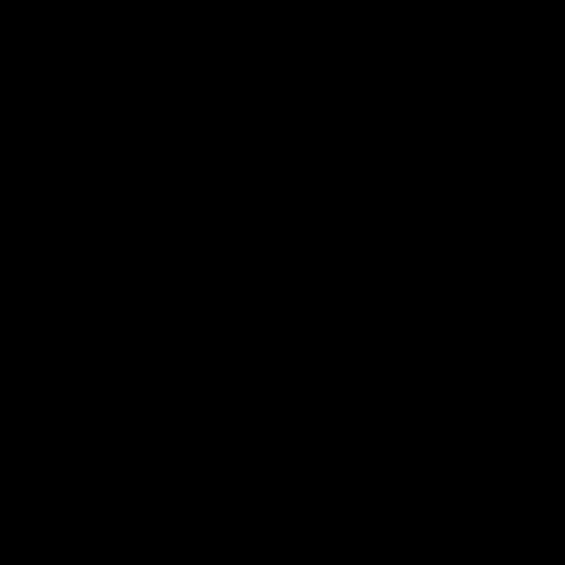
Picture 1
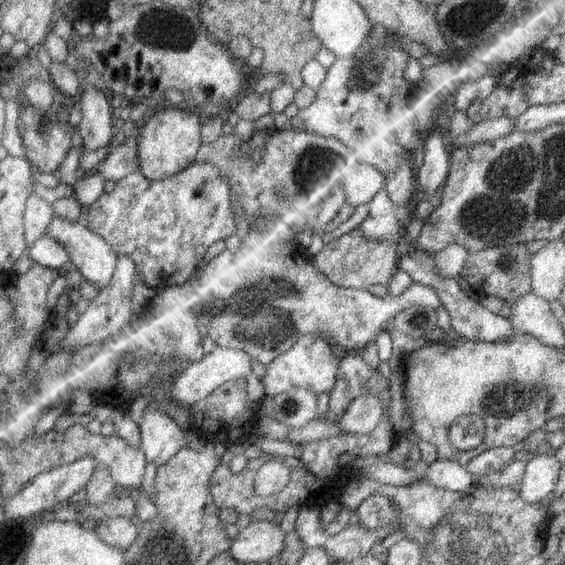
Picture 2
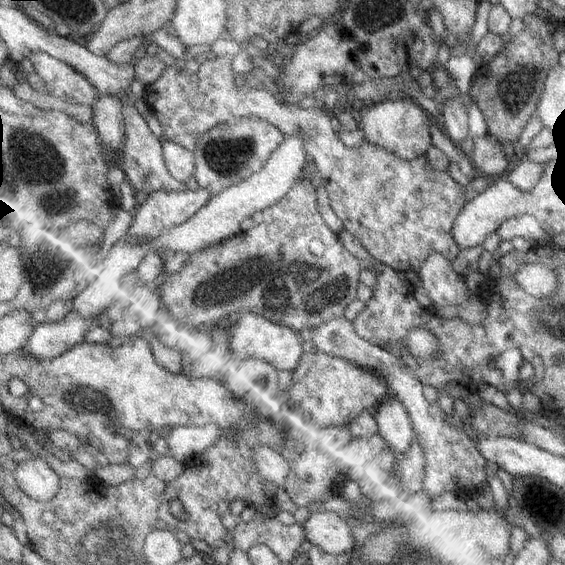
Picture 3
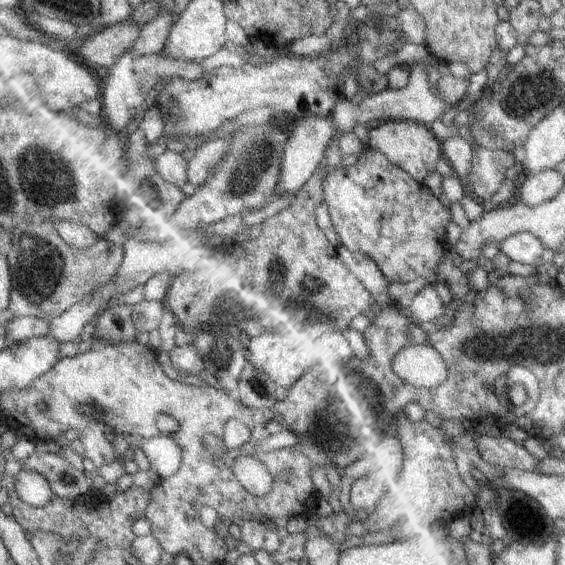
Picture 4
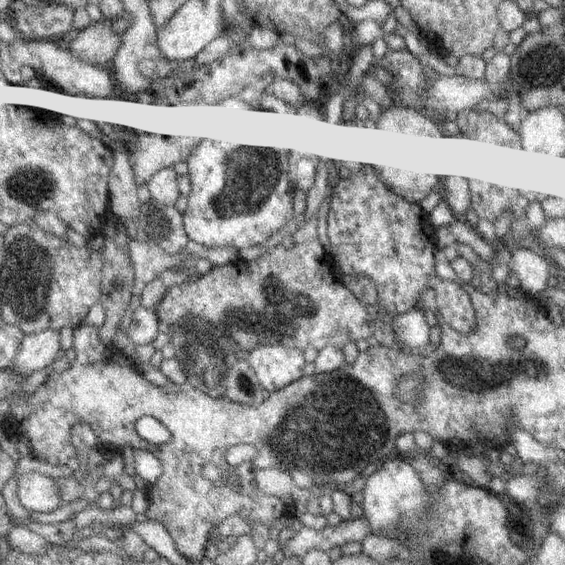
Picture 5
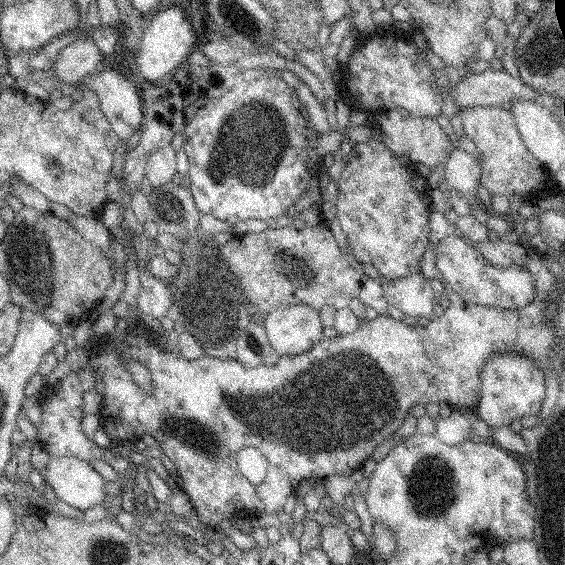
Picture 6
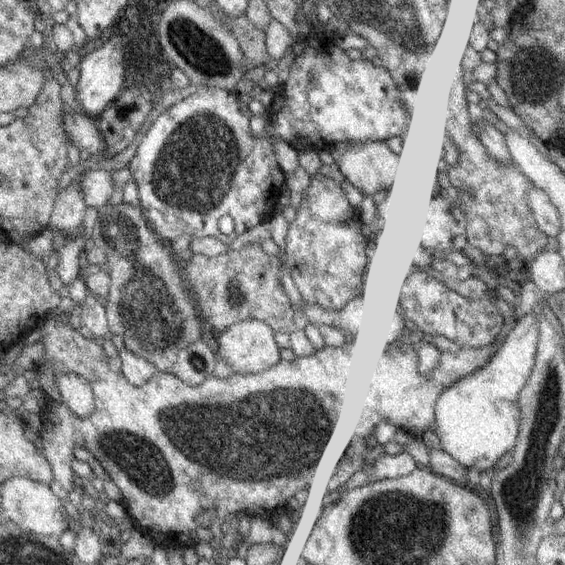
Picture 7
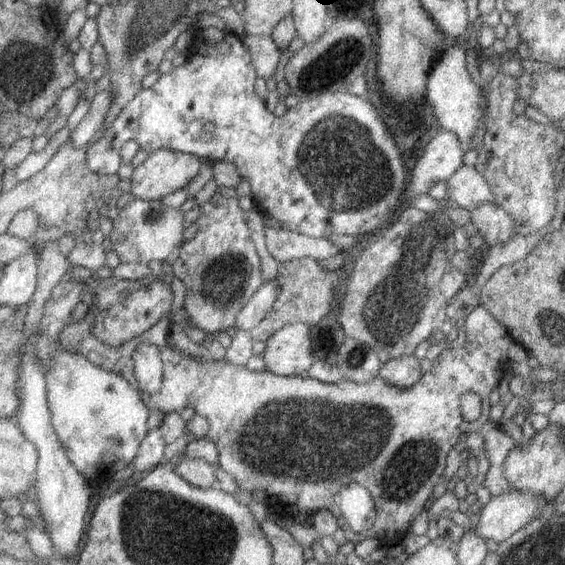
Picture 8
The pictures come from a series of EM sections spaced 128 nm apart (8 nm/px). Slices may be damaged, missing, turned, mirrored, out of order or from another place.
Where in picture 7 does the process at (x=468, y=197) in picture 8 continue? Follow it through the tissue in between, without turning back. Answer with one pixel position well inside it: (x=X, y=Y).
(x=96, y=187)

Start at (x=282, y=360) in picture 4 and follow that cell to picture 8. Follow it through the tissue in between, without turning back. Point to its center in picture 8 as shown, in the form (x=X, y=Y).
(x=287, y=352)

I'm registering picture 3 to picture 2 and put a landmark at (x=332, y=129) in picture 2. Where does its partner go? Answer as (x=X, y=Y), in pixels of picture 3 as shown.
(x=227, y=117)

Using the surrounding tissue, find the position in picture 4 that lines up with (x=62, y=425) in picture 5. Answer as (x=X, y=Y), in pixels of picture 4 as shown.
(x=68, y=417)

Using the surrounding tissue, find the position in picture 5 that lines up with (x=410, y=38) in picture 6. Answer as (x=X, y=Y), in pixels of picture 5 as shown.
(x=411, y=39)

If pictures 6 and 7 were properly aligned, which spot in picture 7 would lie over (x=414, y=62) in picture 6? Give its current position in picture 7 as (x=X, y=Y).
(x=367, y=89)

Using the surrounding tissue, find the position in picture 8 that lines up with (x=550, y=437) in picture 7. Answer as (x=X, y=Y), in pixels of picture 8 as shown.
(x=26, y=441)

